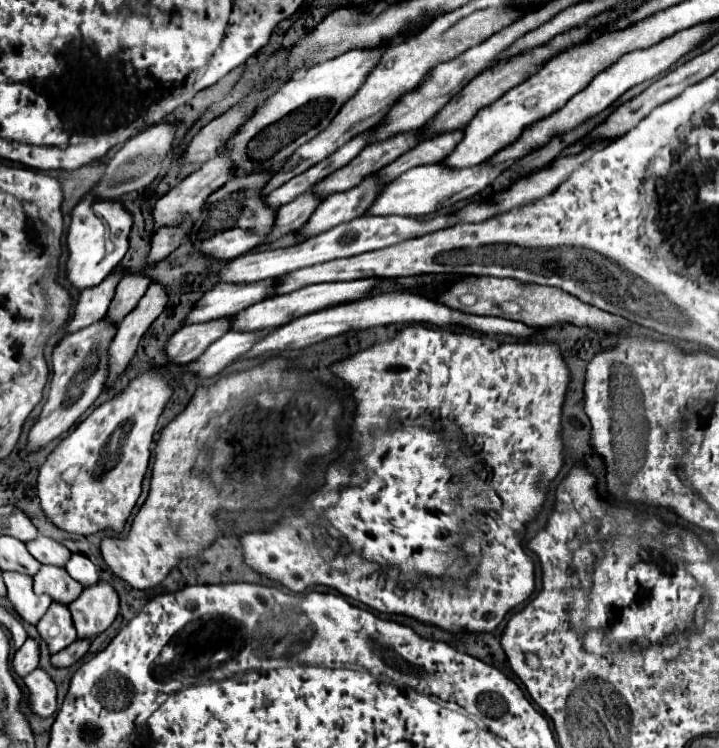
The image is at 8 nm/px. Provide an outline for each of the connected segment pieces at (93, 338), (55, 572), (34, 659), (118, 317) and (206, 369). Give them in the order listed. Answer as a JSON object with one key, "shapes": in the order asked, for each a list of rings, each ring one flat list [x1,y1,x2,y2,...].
{"shapes":[[[103,321,89,325,87,329,79,329,79,333,67,335,57,347,53,349,53,381,51,391,41,411,39,421,29,431,29,449,37,451,63,431,67,431,83,413,85,409,99,397,109,377,109,345,111,337,115,337,115,329,107,329]],[[41,565,41,569,33,577,33,581,35,581,33,591,37,595,47,593,47,595,51,595,53,601,59,601,59,603,71,603,83,591,83,585,79,585,67,573,65,567,59,569,57,565]],[[31,637,21,645,21,649,13,657,13,669,19,677,25,677,39,665,39,643]],[[127,273,121,279,121,283,117,285,117,293,115,293,115,297,111,301,111,307,107,311,109,319,113,323,121,323,125,319,125,315,145,295,149,283,151,283,151,277,147,273]],[[231,331,217,339,197,361,189,363,189,369,195,371,201,377,215,377,225,365,229,365,233,359,245,355,255,341,263,339,265,333,239,333]]]}

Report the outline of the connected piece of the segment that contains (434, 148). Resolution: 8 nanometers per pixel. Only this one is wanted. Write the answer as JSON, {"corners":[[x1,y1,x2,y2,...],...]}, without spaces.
{"corners":[[455,129,453,133,439,133,433,139,423,139,415,149,403,153,399,159,395,159,393,163,381,169,383,181,393,181,411,167,441,161,443,157,447,157,447,153,451,153,451,149,455,149,461,137,463,137,463,129]]}

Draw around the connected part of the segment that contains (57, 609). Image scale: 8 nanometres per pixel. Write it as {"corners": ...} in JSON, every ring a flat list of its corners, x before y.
{"corners":[[51,603,43,619,37,623,37,629,39,629,39,635,47,641,51,653,65,649,77,639,77,631,71,621,71,613,67,605]]}

